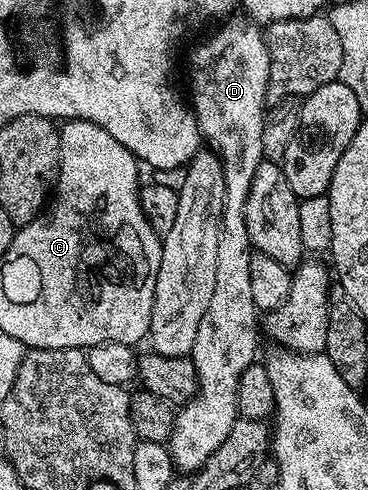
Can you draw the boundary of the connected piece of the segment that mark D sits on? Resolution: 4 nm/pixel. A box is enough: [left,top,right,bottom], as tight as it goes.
[168,18,270,474]

